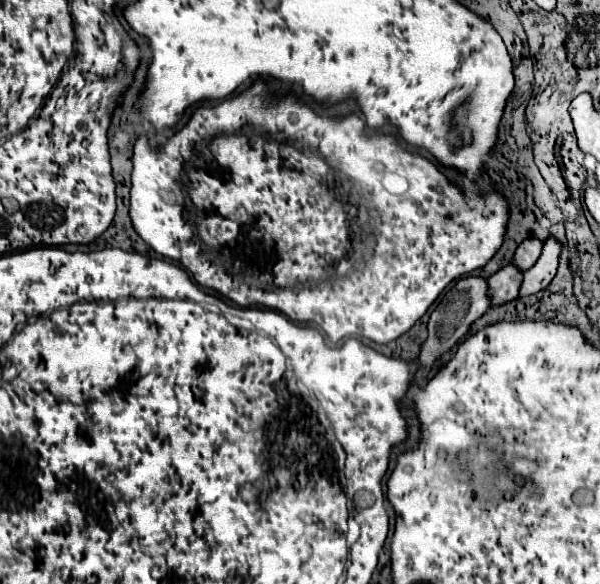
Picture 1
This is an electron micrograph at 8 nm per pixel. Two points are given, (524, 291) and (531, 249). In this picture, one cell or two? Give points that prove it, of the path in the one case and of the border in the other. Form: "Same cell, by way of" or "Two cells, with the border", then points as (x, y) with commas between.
Two cells, with the border (523, 274), (537, 263), (544, 244)

